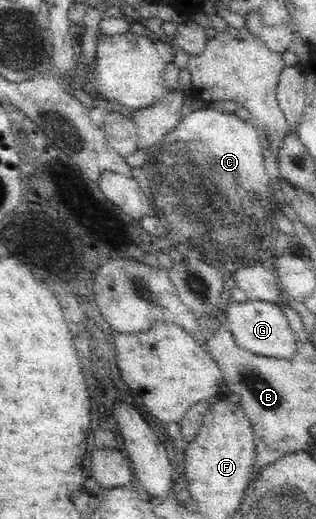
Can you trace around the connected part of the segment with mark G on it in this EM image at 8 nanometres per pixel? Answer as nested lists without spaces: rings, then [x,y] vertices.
[[[249,299],[243,303],[232,302],[228,306],[227,322],[236,345],[254,355],[292,359],[297,352],[298,343],[288,325],[284,311],[278,304]]]

